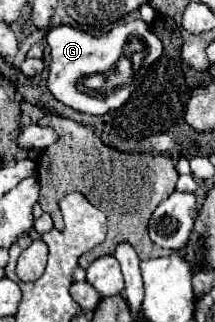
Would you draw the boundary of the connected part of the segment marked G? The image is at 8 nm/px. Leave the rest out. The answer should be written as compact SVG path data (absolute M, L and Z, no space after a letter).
M129 19L125 21L123 25L115 25L107 35L103 37L93 37L85 31L79 31L75 27L69 27L69 25L59 25L59 27L53 27L49 29L47 33L47 45L51 49L51 65L49 65L49 77L47 77L47 87L51 91L51 95L69 105L71 109L75 111L81 111L81 113L89 113L89 115L105 115L113 109L119 109L133 93L135 85L123 85L119 89L115 89L113 93L109 93L107 97L103 99L97 99L97 97L91 97L91 95L85 95L83 91L79 91L79 81L87 75L93 75L93 73L111 73L115 69L115 63L119 57L123 57L123 49L125 45L129 43L129 39L137 37L141 43L143 43L143 51L145 51L145 57L143 57L143 67L149 69L163 53L163 45L159 41L159 37L155 37L149 29L149 25L143 21L143 19Z

